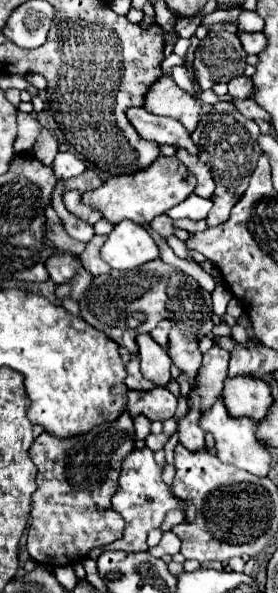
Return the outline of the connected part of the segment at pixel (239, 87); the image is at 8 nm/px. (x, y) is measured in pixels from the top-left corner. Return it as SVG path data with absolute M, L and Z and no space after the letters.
M237 76L229 82L229 94L233 98L251 98L253 90L255 90L255 86L251 84L251 78L247 78L247 76Z

